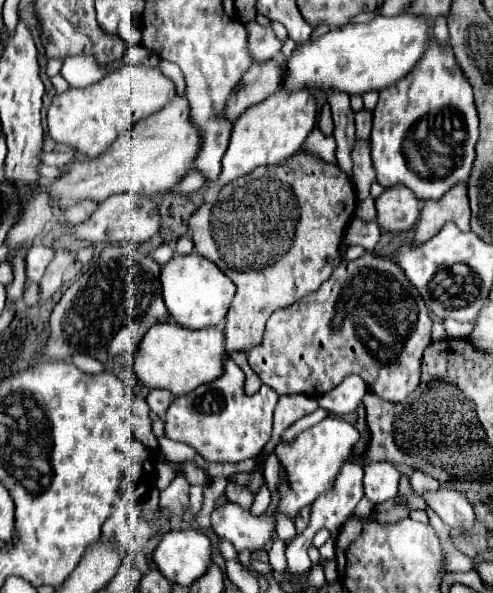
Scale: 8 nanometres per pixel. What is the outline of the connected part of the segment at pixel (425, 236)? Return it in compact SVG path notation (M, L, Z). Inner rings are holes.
M457 184L441 200L427 200L423 204L419 222L415 226L413 244L423 244L425 240L431 240L447 222L455 222L465 232L469 230L469 218L471 208L467 198L467 186Z

